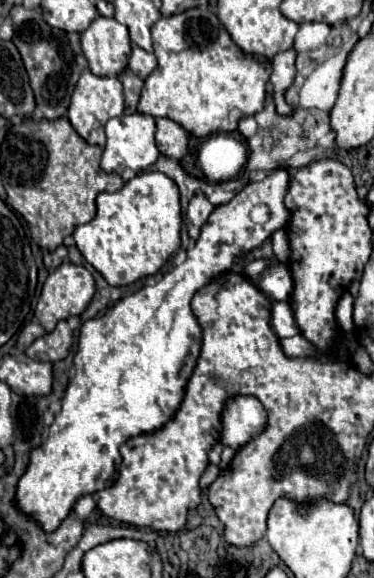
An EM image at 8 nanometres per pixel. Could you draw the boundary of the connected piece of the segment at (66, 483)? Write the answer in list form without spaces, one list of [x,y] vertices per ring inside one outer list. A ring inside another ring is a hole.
[[[275,169],[275,171],[271,171],[267,177],[263,177],[261,181],[255,181],[255,183],[245,185],[241,191],[237,191],[237,193],[231,197],[231,201],[227,201],[225,205],[215,207],[215,211],[211,213],[209,221],[203,225],[201,235],[199,235],[195,247],[193,247],[191,251],[187,251],[187,259],[185,259],[181,265],[177,265],[173,271],[164,274],[157,283],[144,285],[137,293],[133,293],[133,295],[129,295],[129,297],[125,297],[125,299],[119,299],[119,301],[117,301],[113,307],[109,307],[101,317],[95,317],[95,319],[89,319],[89,321],[83,323],[81,335],[79,335],[79,349],[77,349],[77,355],[75,355],[75,359],[73,359],[75,375],[73,375],[73,379],[71,379],[69,385],[67,385],[65,397],[63,397],[63,401],[61,401],[61,403],[63,403],[63,405],[61,405],[61,411],[55,415],[55,421],[53,421],[51,431],[49,431],[49,439],[47,439],[39,449],[35,449],[35,451],[31,453],[29,469],[25,471],[25,475],[21,477],[19,487],[17,487],[17,505],[19,505],[19,509],[21,509],[23,513],[35,517],[35,521],[39,521],[39,525],[41,525],[43,529],[47,529],[47,531],[57,529],[59,523],[63,521],[63,517],[67,517],[69,509],[75,505],[75,501],[77,501],[79,495],[83,495],[83,493],[95,493],[95,491],[107,487],[107,481],[113,477],[113,473],[115,473],[115,469],[117,469],[117,463],[119,463],[119,457],[121,457],[119,445],[123,445],[123,441],[127,441],[129,437],[135,437],[135,435],[139,435],[139,433],[153,433],[153,431],[161,429],[161,427],[175,415],[175,411],[177,411],[179,405],[181,405],[181,393],[183,393],[183,389],[185,389],[185,385],[187,385],[187,381],[189,381],[189,377],[191,377],[191,373],[193,373],[193,367],[195,367],[195,363],[197,363],[199,349],[201,349],[201,327],[199,327],[199,323],[197,323],[197,319],[195,319],[195,315],[193,315],[193,311],[191,311],[191,299],[193,299],[193,295],[195,295],[201,287],[205,287],[213,277],[217,277],[219,273],[231,271],[231,267],[235,265],[237,257],[247,255],[249,251],[253,251],[255,247],[259,247],[273,231],[285,229],[285,227],[287,227],[287,223],[289,223],[289,219],[291,219],[291,211],[289,211],[289,209],[285,207],[285,203],[283,203],[283,201],[285,201],[285,195],[287,195],[287,187],[289,187],[289,173],[287,173],[287,169]],[[257,203],[265,203],[265,205],[271,207],[271,233],[269,233],[267,227],[255,225],[255,223],[249,219],[249,211],[251,211],[251,207],[257,205]]]

